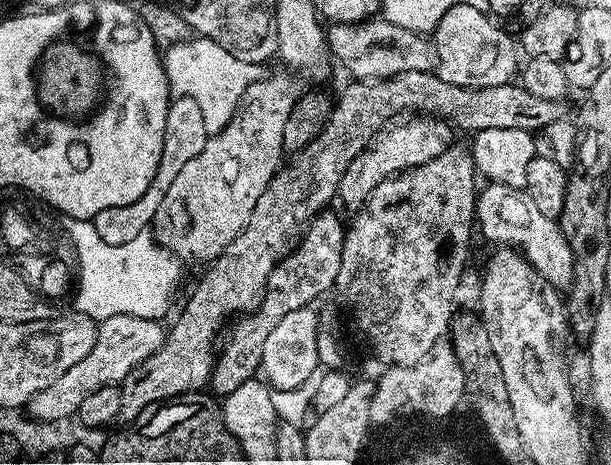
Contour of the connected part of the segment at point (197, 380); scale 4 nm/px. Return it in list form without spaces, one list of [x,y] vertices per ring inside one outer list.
[[[406,70],[385,80],[353,80],[353,84],[341,90],[340,97],[335,97],[330,118],[314,142],[295,153],[289,164],[287,161],[272,175],[266,190],[262,190],[258,197],[254,214],[250,214],[250,222],[242,234],[238,234],[238,238],[234,238],[234,242],[230,242],[230,246],[226,246],[226,250],[222,250],[222,254],[205,267],[208,269],[197,282],[192,297],[185,302],[180,317],[173,322],[172,328],[170,324],[167,329],[164,345],[150,354],[150,358],[146,358],[139,368],[130,370],[122,385],[121,421],[134,421],[142,410],[176,396],[185,396],[187,392],[199,392],[211,381],[216,335],[220,327],[222,332],[237,314],[256,310],[278,262],[293,251],[314,217],[325,211],[331,200],[337,199],[340,183],[350,162],[364,152],[393,118],[413,112],[446,118],[453,129],[460,131],[461,128],[467,134],[482,130],[526,130],[534,134],[542,126],[565,115],[565,105],[561,101],[534,98],[530,90],[516,82],[467,88],[442,82],[442,78],[432,70]]]

